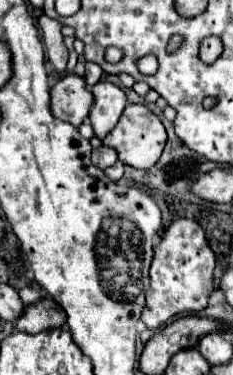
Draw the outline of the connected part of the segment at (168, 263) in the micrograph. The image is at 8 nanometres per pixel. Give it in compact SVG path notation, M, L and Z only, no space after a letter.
M189 218L173 220L153 248L153 262L149 268L151 286L145 304L147 308L143 308L141 314L145 326L159 328L179 312L201 312L203 308L207 308L207 300L215 290L213 268L215 254L199 222Z

